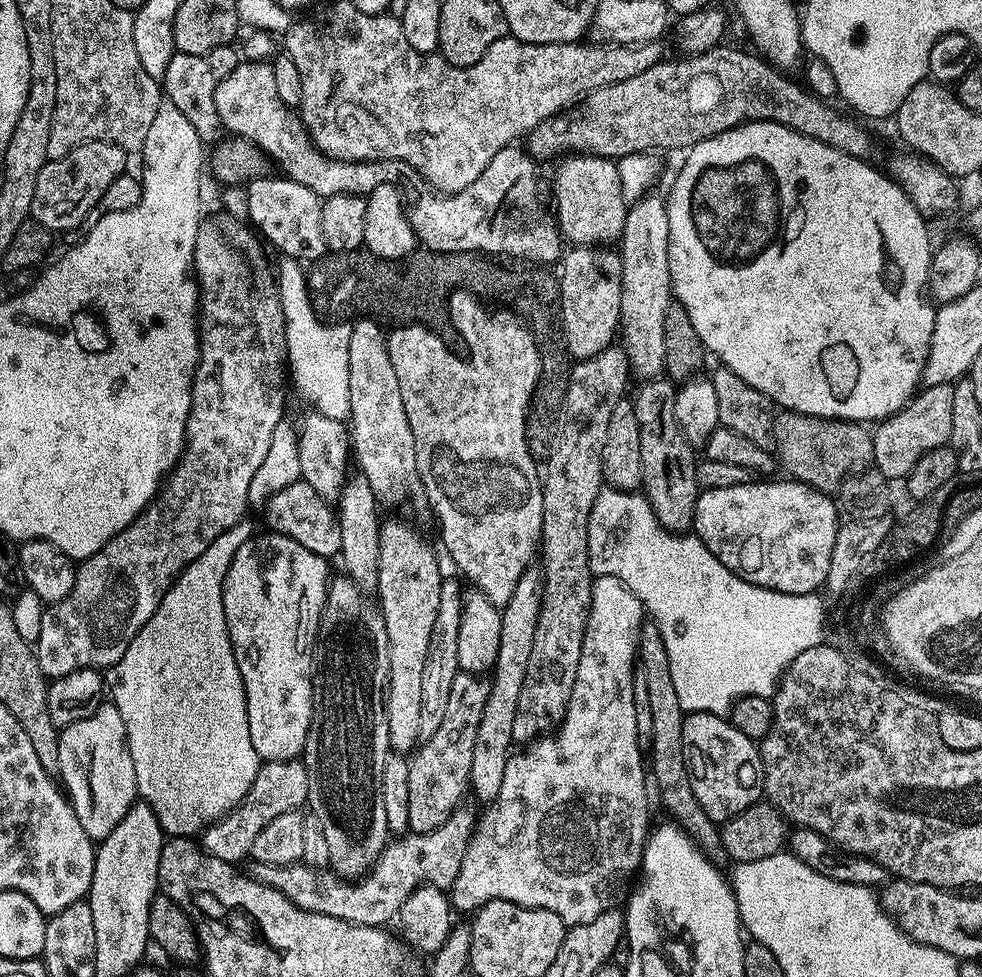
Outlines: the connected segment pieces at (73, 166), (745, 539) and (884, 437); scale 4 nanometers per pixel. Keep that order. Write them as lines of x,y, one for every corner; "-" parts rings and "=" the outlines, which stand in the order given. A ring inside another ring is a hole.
91,140
79,144
70,154
57,160
49,160
38,174
38,186
34,190
34,202
30,209
31,219
53,234
68,232
84,220
84,215
99,205
106,194
106,186
114,178
125,175
126,153
117,144
105,140
=
785,478
786,480
772,480
769,484
754,484
747,482
732,486
722,486
721,489
705,488
699,493
696,500
696,509
693,512
692,528
695,535
708,547
710,551
716,555
721,562
724,563
731,572
735,572
737,576
741,576
746,582
756,584
760,588
769,588
775,592
785,592
786,594
798,594
799,596
807,596
817,591
819,584
823,585
828,579
828,571
830,570
830,558
834,550
834,542
836,541
836,529
838,527
838,519
836,520
836,504
837,501
831,500
827,491
813,487
804,483
799,478
=
938,384
929,388
921,387
910,401
903,406
899,415
886,417
874,428
872,437
872,458
871,463
875,471
883,474
884,477
891,477
891,472
907,474
922,458
922,454
943,449
950,441
950,421
954,415
954,390
952,384
-
900,419
909,429
906,438
914,448
900,450

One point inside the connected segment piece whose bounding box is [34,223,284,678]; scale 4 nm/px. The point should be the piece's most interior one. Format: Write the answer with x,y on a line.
235,401

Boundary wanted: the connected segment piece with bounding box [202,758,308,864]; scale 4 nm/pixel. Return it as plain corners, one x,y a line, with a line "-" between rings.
301,759
265,761
243,802
223,819
204,830
202,846
216,858
238,864
240,860
249,857
254,838
263,835
266,825
282,813
293,812
303,807
307,803
307,798
308,771

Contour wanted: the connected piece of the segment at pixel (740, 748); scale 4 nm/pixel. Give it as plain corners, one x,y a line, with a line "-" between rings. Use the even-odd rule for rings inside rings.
691,712
679,721
682,754
684,755
687,780
699,811
712,820
723,822
732,816
740,816
757,803
762,796
762,773
758,744
749,733
734,727
731,719
714,712

